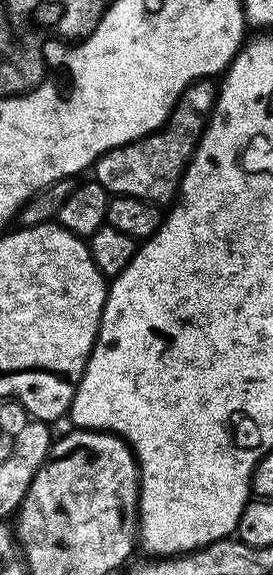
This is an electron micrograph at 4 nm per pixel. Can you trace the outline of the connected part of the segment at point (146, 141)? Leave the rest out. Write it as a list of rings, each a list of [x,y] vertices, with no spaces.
[[[203,77],[190,83],[186,91],[182,91],[178,103],[170,111],[168,121],[163,127],[140,138],[139,141],[114,147],[96,160],[95,181],[109,195],[117,197],[130,195],[153,201],[155,205],[161,207],[167,206],[180,192],[180,180],[184,178],[184,172],[198,147],[200,136],[208,126],[208,120],[212,118],[212,108],[216,106],[217,92],[217,82],[210,77]]]

